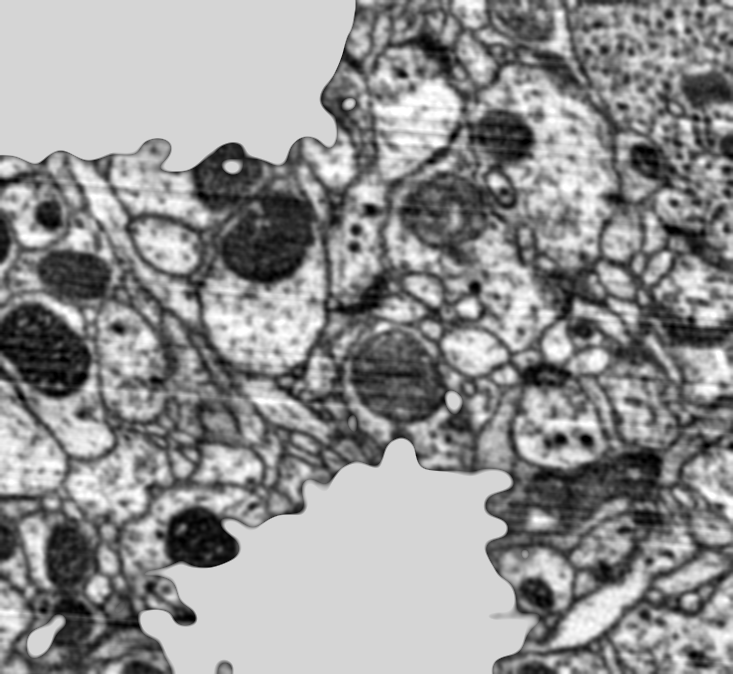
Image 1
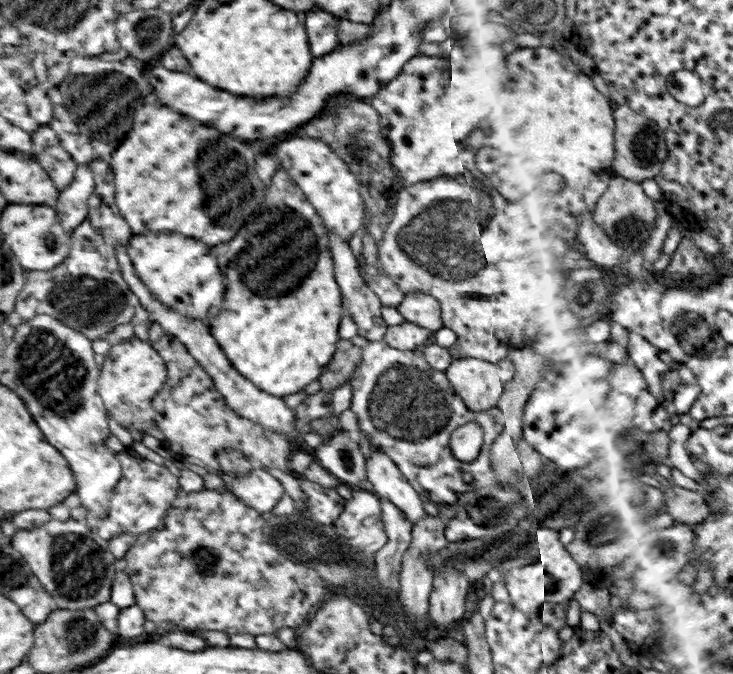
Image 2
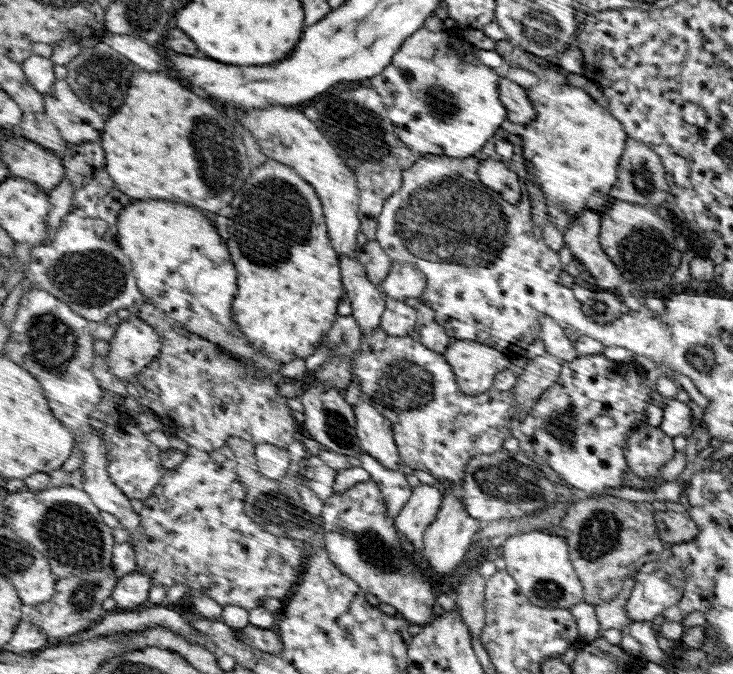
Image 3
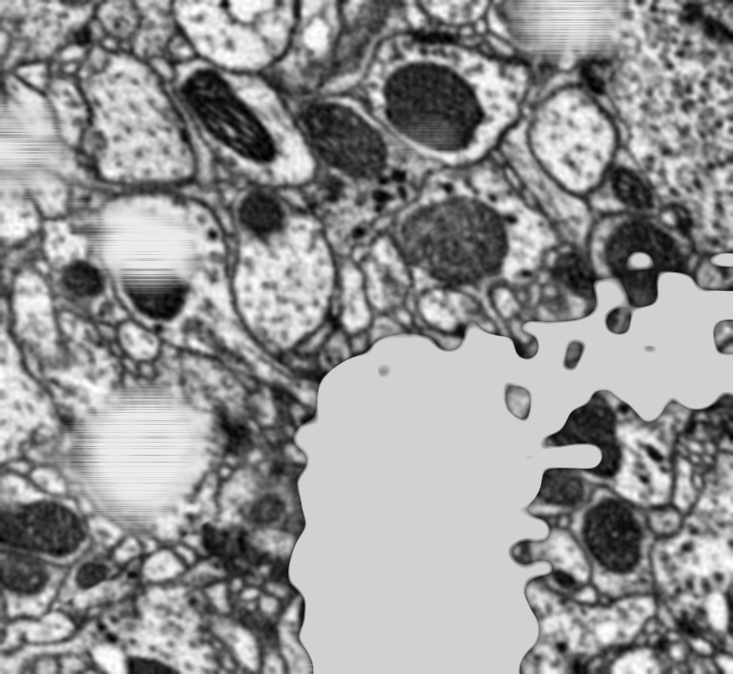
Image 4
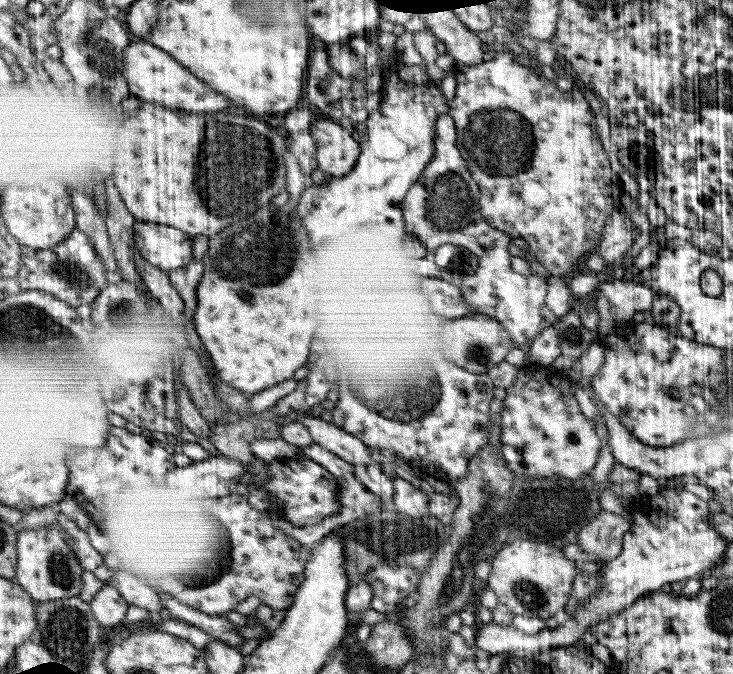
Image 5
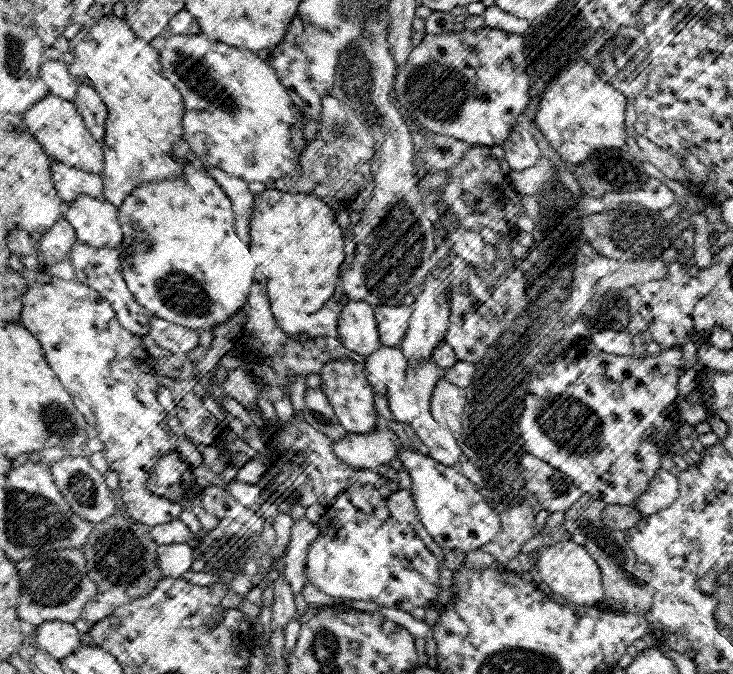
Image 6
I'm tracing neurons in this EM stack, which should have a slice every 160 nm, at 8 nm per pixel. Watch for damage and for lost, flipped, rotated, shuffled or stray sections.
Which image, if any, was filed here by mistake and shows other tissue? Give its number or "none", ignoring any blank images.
none

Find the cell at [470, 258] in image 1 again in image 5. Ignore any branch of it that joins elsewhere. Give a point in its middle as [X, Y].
[443, 208]

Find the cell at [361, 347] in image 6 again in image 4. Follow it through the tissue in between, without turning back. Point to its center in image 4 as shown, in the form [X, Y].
[356, 316]

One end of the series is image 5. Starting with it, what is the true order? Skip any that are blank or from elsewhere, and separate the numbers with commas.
5, 1, 2, 3, 4, 6

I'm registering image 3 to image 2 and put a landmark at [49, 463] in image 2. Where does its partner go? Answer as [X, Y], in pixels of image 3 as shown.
[44, 439]

